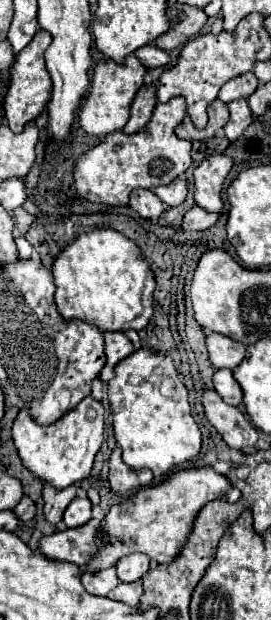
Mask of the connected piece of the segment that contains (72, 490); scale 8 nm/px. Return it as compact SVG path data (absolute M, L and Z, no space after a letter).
M44 483L42 495L44 495L44 517L52 525L58 525L62 521L62 515L66 511L66 507L76 497L76 485L70 485L70 487L62 489L62 491L56 491L54 487Z

